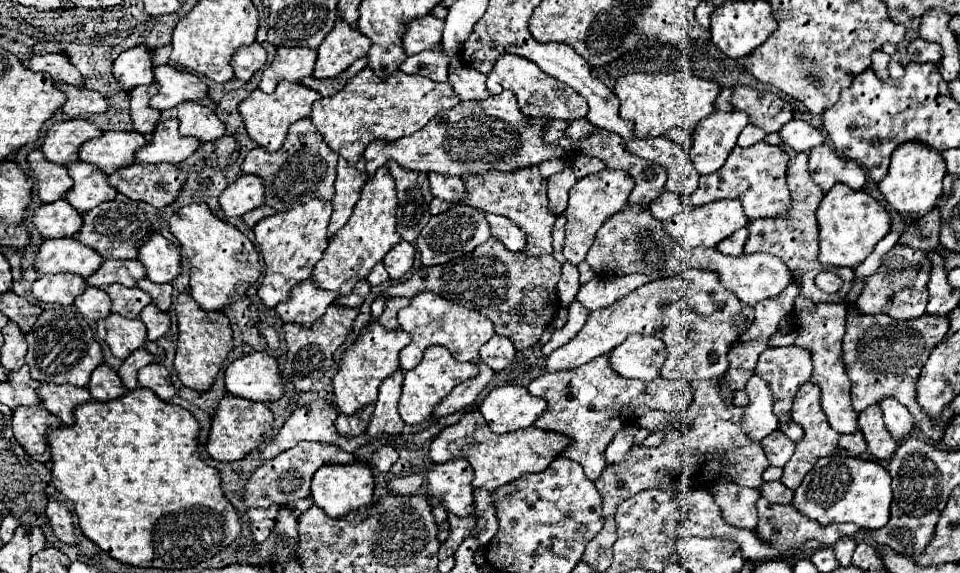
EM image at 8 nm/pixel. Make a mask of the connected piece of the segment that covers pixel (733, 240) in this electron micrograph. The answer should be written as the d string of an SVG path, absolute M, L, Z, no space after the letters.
M744 226L744 228L740 228L738 232L730 234L726 240L722 240L722 244L718 244L716 248L718 248L722 254L732 254L732 256L738 256L738 254L742 254L746 240L748 240L748 228Z

